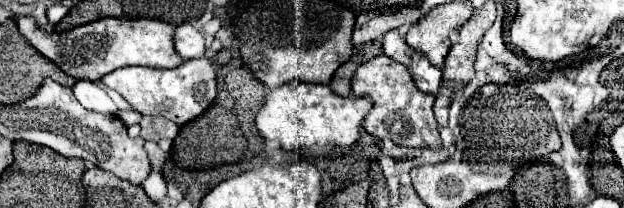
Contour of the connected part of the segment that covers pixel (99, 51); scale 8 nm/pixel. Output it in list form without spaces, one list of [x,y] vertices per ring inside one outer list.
[[[32,18],[18,20],[20,34],[48,60],[58,64],[68,76],[76,80],[98,82],[104,74],[124,66],[150,66],[150,68],[176,68],[184,60],[174,48],[174,24],[150,18],[122,20],[102,18],[62,34],[44,34]]]

